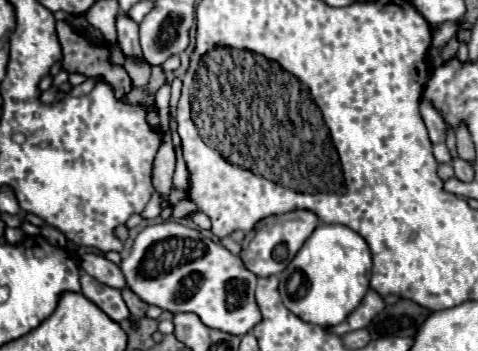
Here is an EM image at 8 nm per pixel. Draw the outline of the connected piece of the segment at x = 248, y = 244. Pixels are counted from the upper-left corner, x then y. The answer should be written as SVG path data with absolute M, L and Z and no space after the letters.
M292 210L286 214L266 216L262 218L254 232L248 232L242 240L242 252L240 258L248 270L252 270L256 276L272 276L280 274L288 262L296 256L296 252L302 248L306 238L314 232L314 228L320 224L318 216L310 210Z

